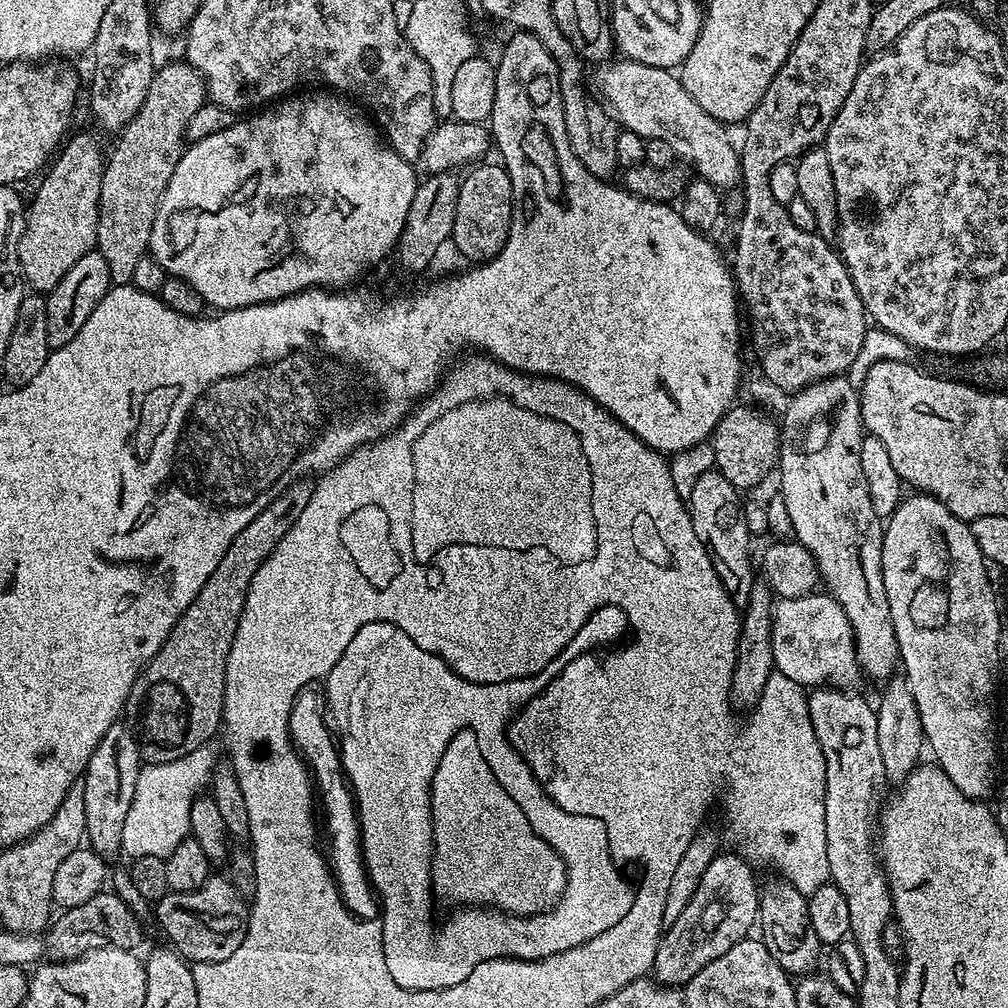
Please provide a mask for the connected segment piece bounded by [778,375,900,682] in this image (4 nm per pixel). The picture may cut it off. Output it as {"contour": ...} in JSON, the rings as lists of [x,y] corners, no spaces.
{"contour":[[[847,375],[831,376],[811,384],[795,393],[792,400],[784,408],[784,424],[782,420],[780,439],[780,458],[778,461],[778,473],[780,472],[780,492],[784,495],[784,512],[792,523],[791,535],[799,544],[806,546],[810,554],[820,567],[821,579],[828,586],[827,591],[836,599],[838,606],[846,610],[846,618],[850,618],[852,633],[856,639],[856,660],[860,663],[861,671],[865,677],[873,676],[874,679],[884,682],[893,675],[894,666],[900,664],[900,651],[898,650],[898,638],[894,634],[894,622],[890,618],[890,598],[886,598],[886,586],[882,582],[882,542],[884,541],[884,524],[881,517],[874,514],[874,502],[870,502],[870,486],[866,486],[866,474],[862,474],[862,442],[866,435],[864,423],[860,417],[860,394],[857,385],[848,379]]]}

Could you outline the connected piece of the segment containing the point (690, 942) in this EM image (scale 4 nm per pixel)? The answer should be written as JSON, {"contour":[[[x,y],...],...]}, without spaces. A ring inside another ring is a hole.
{"contour":[[[725,851],[714,857],[710,866],[706,866],[706,874],[698,882],[698,890],[694,890],[694,898],[686,902],[686,910],[678,914],[678,922],[667,925],[661,935],[660,947],[652,963],[651,975],[657,985],[682,986],[702,970],[702,966],[710,966],[714,958],[722,958],[730,946],[749,935],[748,932],[757,927],[760,914],[760,888],[756,884],[753,865],[743,855]]]}

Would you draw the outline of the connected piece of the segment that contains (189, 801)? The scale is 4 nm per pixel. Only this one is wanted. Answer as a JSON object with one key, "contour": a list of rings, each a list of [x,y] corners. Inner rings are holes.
{"contour":[[[205,746],[185,756],[174,758],[165,764],[145,763],[138,774],[138,786],[134,786],[134,802],[130,802],[130,810],[126,814],[126,826],[122,826],[123,855],[135,858],[142,855],[154,855],[167,858],[178,846],[178,842],[189,839],[192,806],[198,797],[209,787],[212,779],[214,761],[211,747]]]}

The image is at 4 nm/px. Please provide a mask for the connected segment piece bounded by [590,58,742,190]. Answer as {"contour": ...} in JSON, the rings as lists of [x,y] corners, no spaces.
{"contour":[[[617,59],[617,64],[604,62],[590,80],[596,83],[594,92],[612,113],[621,129],[633,132],[645,142],[657,140],[670,142],[674,154],[681,161],[692,164],[695,175],[710,182],[714,187],[727,190],[732,183],[741,179],[740,153],[728,137],[729,129],[715,120],[682,86],[675,71],[658,66],[646,66],[637,60]]]}

